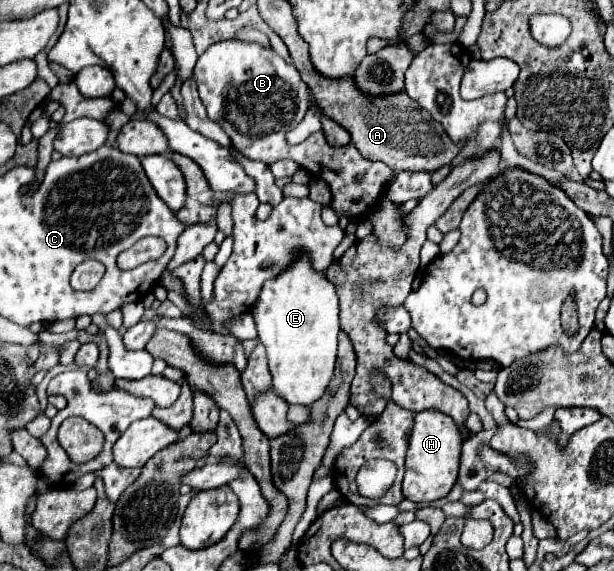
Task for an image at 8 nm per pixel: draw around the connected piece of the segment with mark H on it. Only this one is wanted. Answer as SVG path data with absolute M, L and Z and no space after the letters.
M422 411L414 417L414 427L410 433L408 455L406 455L406 473L402 481L402 495L414 503L430 503L440 497L446 497L458 477L458 459L460 459L462 437L452 417L440 411Z

